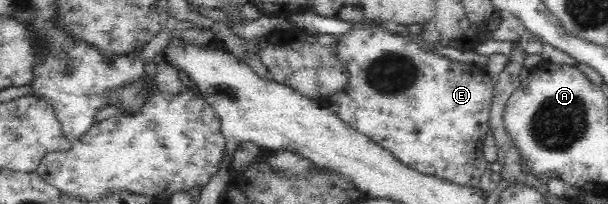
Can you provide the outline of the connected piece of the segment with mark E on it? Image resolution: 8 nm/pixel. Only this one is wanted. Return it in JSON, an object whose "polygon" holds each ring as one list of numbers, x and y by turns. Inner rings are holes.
{"polygon":[[362,20,358,24,352,24,352,29,346,35,339,36,335,47,332,48,335,50,335,57,338,57,339,61,342,61,343,65,346,66,348,80,344,91,340,91,336,95,329,97,331,104,329,111,332,111,344,124,353,128,357,133,366,135,374,143,390,151,393,157,398,159,398,162,404,166,410,167,420,174,436,176,438,179,445,179,450,183,455,183,462,187,478,188,480,179,482,179,487,168,491,165,484,157,482,146,489,132,489,117,494,101,495,79,489,77,483,66,475,66,474,64,451,60,438,52,437,49,434,49,434,47,422,47,410,35,406,35,404,38,398,33,391,33,386,29,376,28,372,26,372,23,374,22]]}

